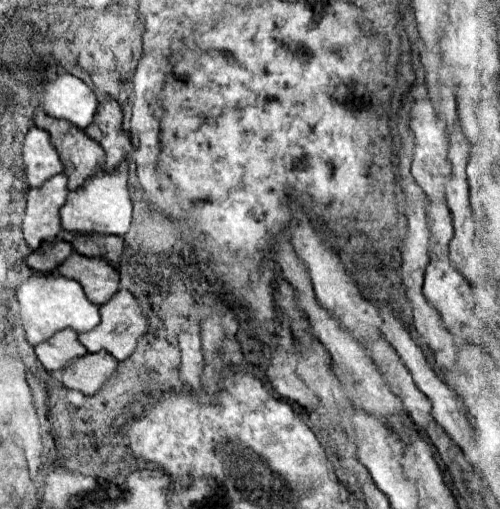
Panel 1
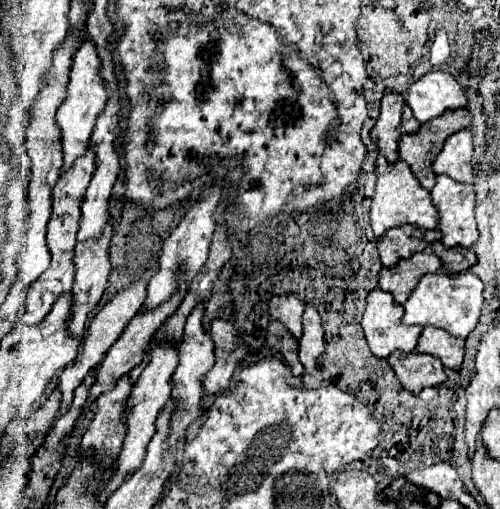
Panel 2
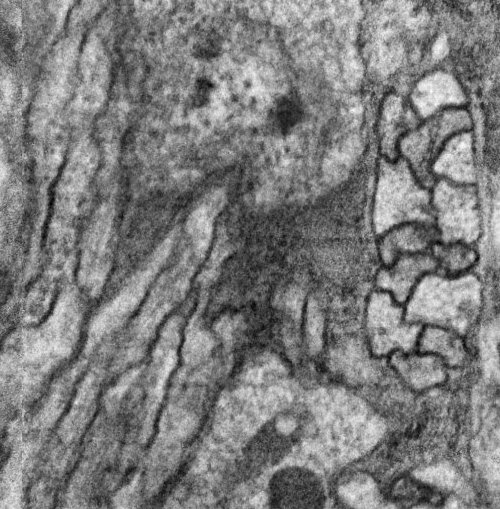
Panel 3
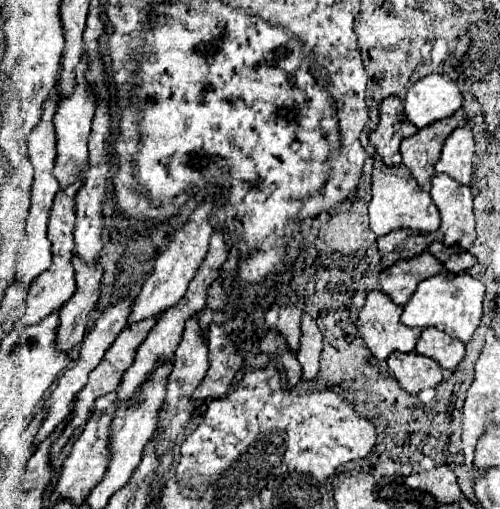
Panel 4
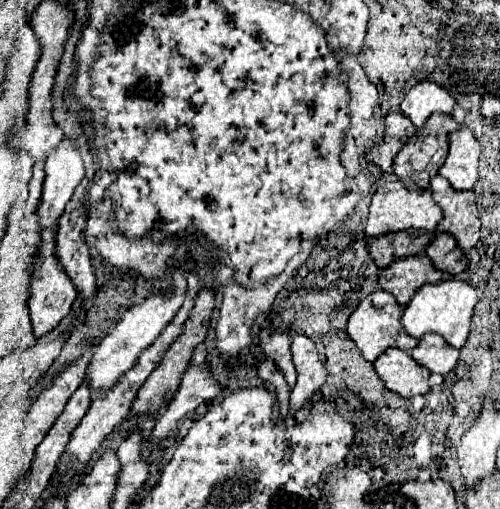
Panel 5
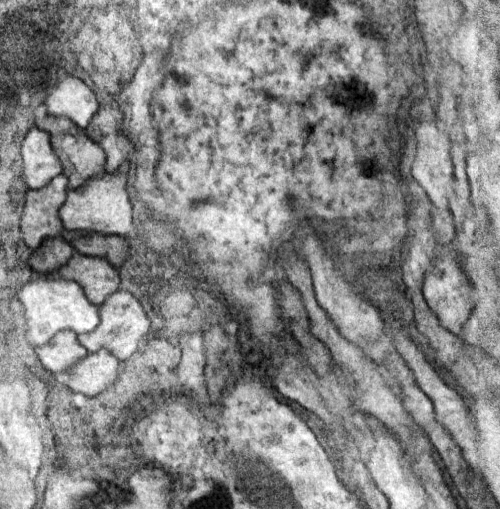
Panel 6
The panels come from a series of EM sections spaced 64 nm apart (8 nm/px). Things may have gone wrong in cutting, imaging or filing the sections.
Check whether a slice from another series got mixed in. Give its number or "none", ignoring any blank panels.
none

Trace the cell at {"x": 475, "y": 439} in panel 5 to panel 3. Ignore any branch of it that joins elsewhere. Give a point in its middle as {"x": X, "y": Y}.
{"x": 492, "y": 379}

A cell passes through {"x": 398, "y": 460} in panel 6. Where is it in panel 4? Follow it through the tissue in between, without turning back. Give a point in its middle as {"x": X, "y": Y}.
{"x": 131, "y": 430}

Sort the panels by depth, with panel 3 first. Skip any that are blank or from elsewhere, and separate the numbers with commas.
3, 2, 4, 1, 6, 5

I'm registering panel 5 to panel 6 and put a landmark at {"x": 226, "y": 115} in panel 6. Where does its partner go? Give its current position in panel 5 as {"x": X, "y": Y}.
{"x": 273, "y": 115}

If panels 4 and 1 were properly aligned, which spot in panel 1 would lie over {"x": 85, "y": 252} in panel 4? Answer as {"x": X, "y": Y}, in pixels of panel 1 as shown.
{"x": 414, "y": 252}

